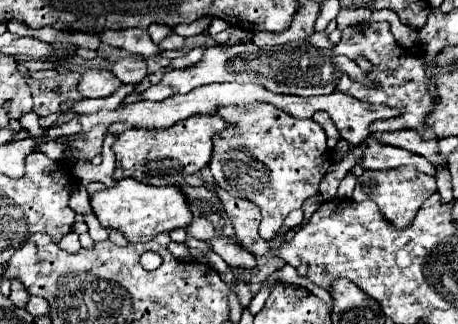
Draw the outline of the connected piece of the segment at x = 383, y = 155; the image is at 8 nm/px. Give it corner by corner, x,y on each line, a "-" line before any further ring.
374,138
366,140
364,152
362,152
358,164
364,170
392,170
392,168
400,168
400,166
416,166
424,174
430,174
430,176
436,174
434,166
420,154
414,154
414,152
408,152
408,150
402,150
396,146
388,146

